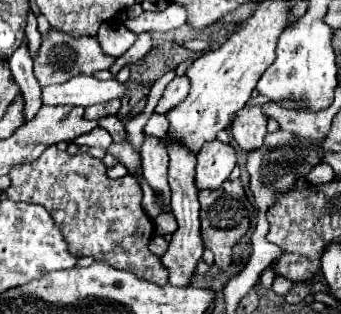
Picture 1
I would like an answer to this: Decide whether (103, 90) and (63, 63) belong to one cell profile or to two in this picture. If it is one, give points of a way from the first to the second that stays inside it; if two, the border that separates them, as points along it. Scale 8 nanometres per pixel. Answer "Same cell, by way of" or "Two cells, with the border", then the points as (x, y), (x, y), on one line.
Two cells, with the border (43, 88), (55, 84), (65, 83), (66, 81), (72, 79), (72, 77), (75, 77), (79, 74), (94, 76)

